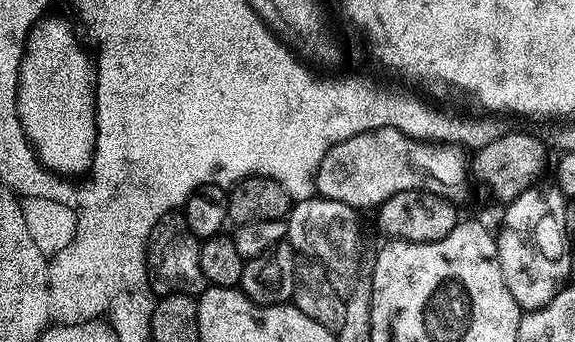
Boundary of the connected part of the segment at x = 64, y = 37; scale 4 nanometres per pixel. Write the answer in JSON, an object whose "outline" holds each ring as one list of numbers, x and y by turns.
{"outline":[[43,23,43,27,31,35,27,63,19,66,17,113,36,155,63,155,72,171,68,172,75,177,90,172,95,156,95,95,91,91,91,67,87,67,83,51,75,47,75,39,71,39,71,31,67,31,63,23]]}

